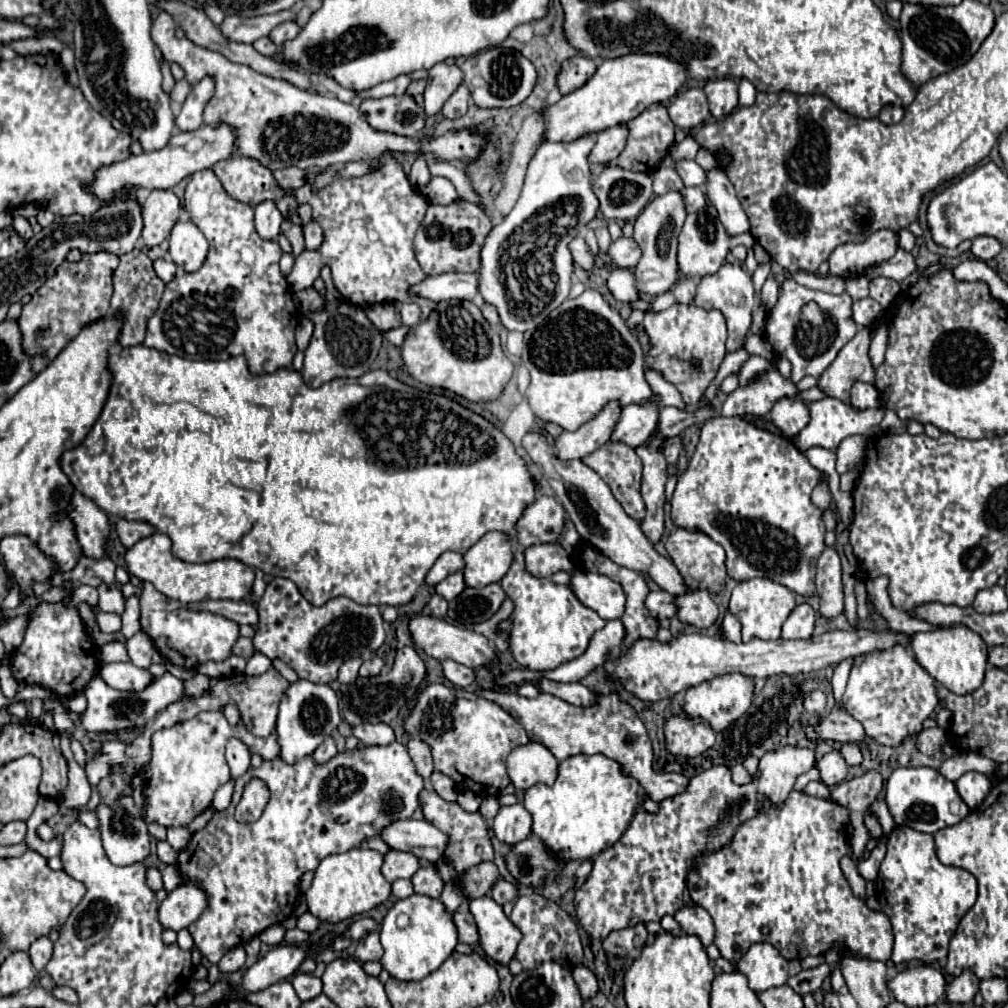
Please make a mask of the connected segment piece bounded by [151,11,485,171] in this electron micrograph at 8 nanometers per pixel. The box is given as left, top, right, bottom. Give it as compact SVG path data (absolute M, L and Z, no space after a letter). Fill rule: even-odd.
M161 11L153 21L151 37L159 49L159 53L169 63L179 63L185 69L185 77L189 83L197 83L205 75L215 77L215 95L207 103L203 121L209 127L217 127L221 123L233 127L237 135L237 153L241 157L257 159L261 165L271 171L285 169L289 165L297 167L301 157L305 155L305 169L323 169L335 163L347 161L369 161L379 159L385 151L405 151L405 153L437 153L443 159L477 159L485 137L463 131L449 131L441 137L419 137L409 139L401 135L381 133L369 127L359 117L359 111L351 103L343 103L337 97L325 97L319 93L309 93L305 89L295 87L285 79L273 79L253 71L251 67L229 63L223 55L197 47L189 43L189 39L175 37L173 19Z

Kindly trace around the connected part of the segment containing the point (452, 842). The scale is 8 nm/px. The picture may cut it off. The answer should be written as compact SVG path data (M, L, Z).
M433 789L421 791L419 805L423 809L425 821L433 823L439 831L443 831L449 837L449 845L445 847L443 857L445 857L445 861L449 861L453 865L459 879L465 875L465 871L469 867L479 865L483 861L493 861L493 845L491 845L491 839L489 839L489 827L487 827L487 821L483 819L483 815L479 811L469 813L469 811L461 809L459 803L441 799Z

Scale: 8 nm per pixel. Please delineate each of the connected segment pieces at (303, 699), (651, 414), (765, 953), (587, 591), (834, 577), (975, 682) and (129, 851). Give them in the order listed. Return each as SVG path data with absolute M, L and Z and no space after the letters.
M311 681L291 683L291 687L281 697L279 717L275 725L275 735L281 747L279 757L285 763L297 763L299 759L311 755L327 737L331 737L339 723L339 697L329 685L319 685Z
M651 395L651 399L647 399L645 403L639 403L639 405L633 403L625 407L611 439L625 441L629 447L647 445L653 437L653 431L657 433L659 409L661 405L657 395Z
M767 941L755 943L749 951L739 959L739 965L733 967L727 959L719 957L715 961L723 971L741 971L749 979L749 987L757 993L767 991L771 987L779 987L787 983L787 959Z
M573 569L569 587L585 607L593 609L605 621L619 619L625 611L625 593L621 585L605 575Z
M827 547L817 561L815 587L819 597L819 613L825 619L835 619L843 611L843 583L841 561L835 549Z
M953 625L947 629L937 629L931 633L915 633L911 641L911 649L917 661L931 673L931 677L957 695L973 693L981 687L985 671L987 671L987 643L965 625Z
M99 803L95 807L95 813L99 819L103 849L113 865L133 865L143 861L149 855L149 833L147 833L147 823L143 819L131 817L127 813L117 813L113 807L105 803Z

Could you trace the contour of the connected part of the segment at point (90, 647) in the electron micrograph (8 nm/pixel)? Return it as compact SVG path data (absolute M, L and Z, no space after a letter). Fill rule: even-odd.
M61 601L55 605L41 603L33 609L23 645L11 653L11 671L19 683L37 683L59 697L71 697L85 689L97 669L97 645L87 635L75 607L67 607L67 601Z

